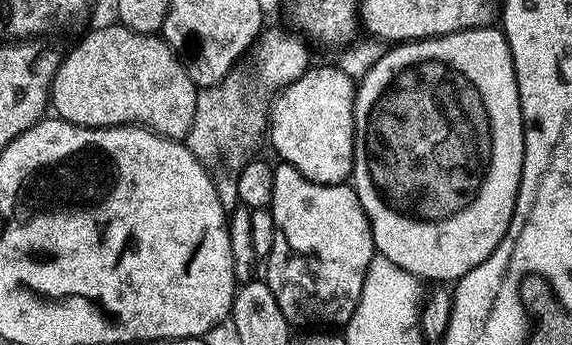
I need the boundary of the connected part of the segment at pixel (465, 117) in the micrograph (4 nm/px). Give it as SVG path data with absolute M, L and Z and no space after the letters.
M500 27L472 28L450 36L435 36L427 40L401 42L390 47L371 66L371 70L356 85L353 98L353 174L351 186L369 219L373 231L373 247L395 266L407 270L422 281L450 280L456 282L479 266L497 249L511 226L511 218L521 185L521 171L525 157L525 123L521 117L521 103L517 89L517 75L513 55L504 31Z

